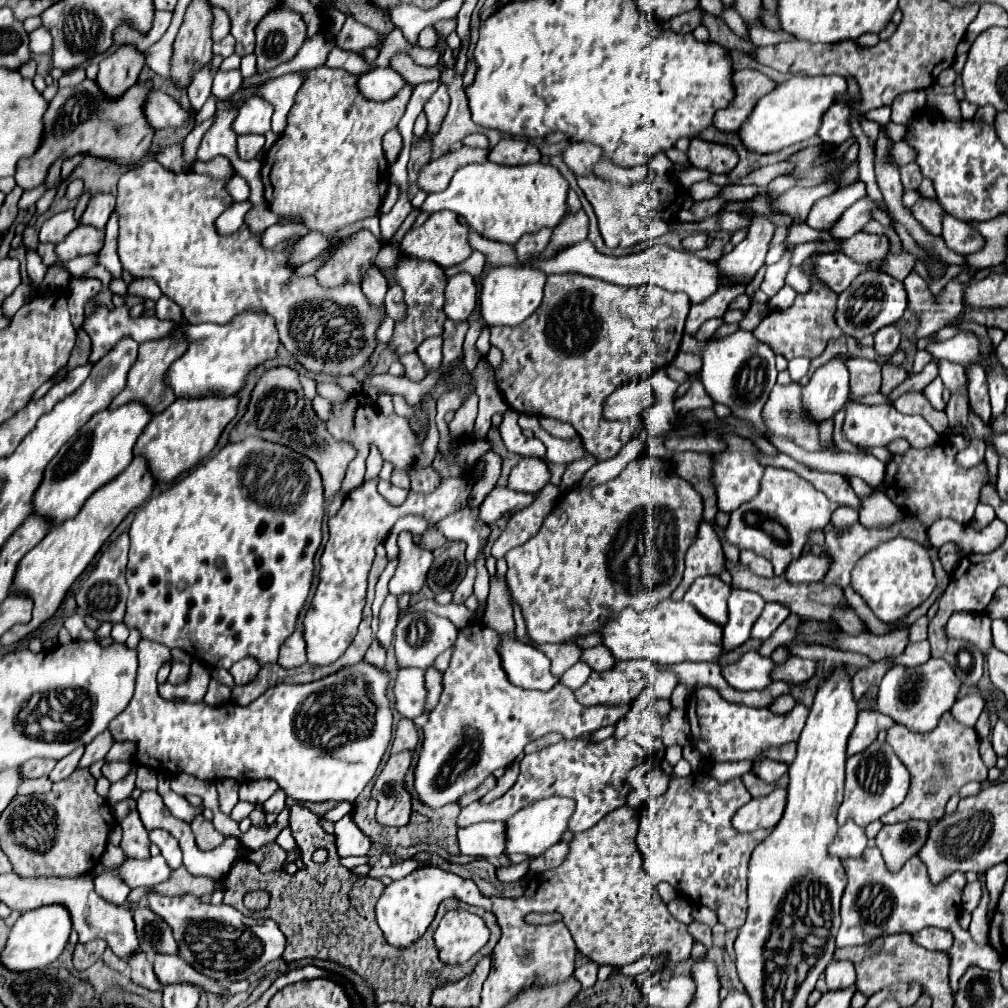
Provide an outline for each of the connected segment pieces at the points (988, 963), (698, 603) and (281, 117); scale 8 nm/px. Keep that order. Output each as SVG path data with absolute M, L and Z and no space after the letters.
M954 941L954 947L948 951L950 957L950 987L952 995L958 991L958 981L968 971L968 967L980 967L988 971L998 971L1002 961L990 945L976 945L974 941Z
M708 575L692 583L692 587L684 595L684 601L694 605L696 611L700 611L700 615L704 615L708 621L720 623L720 627L724 627L724 623L728 621L726 601L730 591L730 585L722 583L716 575Z
M300 71L298 73L288 73L284 77L266 81L262 87L258 87L254 91L254 95L262 97L264 101L268 101L274 107L274 113L272 113L272 131L276 135L284 133L286 115L288 115L290 107L294 105L294 95L300 89L302 81L304 81L304 75Z

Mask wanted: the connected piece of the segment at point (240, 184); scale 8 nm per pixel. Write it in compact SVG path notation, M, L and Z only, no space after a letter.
M234 175L230 179L230 183L228 183L228 193L234 197L234 201L248 201L250 187L248 187L248 183L240 175Z

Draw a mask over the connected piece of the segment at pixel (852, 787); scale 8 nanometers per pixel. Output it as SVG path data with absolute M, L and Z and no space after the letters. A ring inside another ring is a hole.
M874 741L870 745L870 751L860 751L846 761L846 789L844 789L844 801L838 811L838 825L844 825L846 819L854 819L860 827L866 827L868 823L880 819L884 813L896 809L910 787L910 773L904 767L904 763L898 759L898 755L888 747L888 743ZM868 759L870 759L870 781L868 781Z

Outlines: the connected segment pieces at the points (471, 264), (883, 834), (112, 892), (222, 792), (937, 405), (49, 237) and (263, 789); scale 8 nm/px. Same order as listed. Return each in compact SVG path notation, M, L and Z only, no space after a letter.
M474 251L470 255L470 259L466 259L464 263L460 263L456 267L448 267L446 277L450 279L452 275L458 275L458 273L470 273L472 277L478 277L482 273L482 269L484 269L484 255L480 251Z
M910 819L896 825L884 825L876 835L876 847L880 849L884 863L890 871L900 871L904 863L916 855L928 839L928 823Z
M102 873L102 875L98 875L98 877L94 879L94 885L96 885L96 893L98 893L102 899L114 903L114 905L124 905L128 893L132 891L132 889L130 889L118 875L114 875L114 873Z
M222 779L216 783L218 787L218 803L220 803L220 811L224 815L230 815L232 807L238 803L238 783L232 779Z
M940 379L932 381L932 383L922 391L924 397L930 401L930 405L932 405L934 409L938 409L938 411L944 411L944 407L946 407L946 403L944 403L944 399L942 399L942 391L944 391L944 385L942 385Z
M68 209L68 211L62 211L54 217L50 217L42 229L40 229L40 241L42 243L60 243L64 241L64 237L74 231L74 227L78 225L78 221L74 219L74 211Z
M260 779L252 783L242 783L240 785L240 799L248 803L264 803L278 791L278 783L270 779Z

